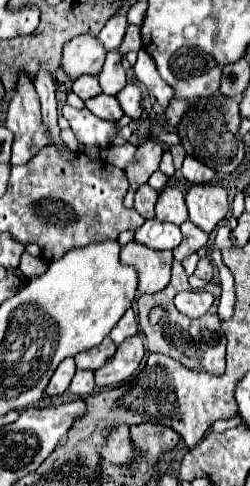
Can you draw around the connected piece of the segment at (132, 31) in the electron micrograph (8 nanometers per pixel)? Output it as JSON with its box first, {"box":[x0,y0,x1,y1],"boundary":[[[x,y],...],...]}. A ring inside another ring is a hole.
{"box":[118,26,142,54],"boundary":[[[128,26],[126,30],[126,36],[122,40],[122,44],[118,46],[118,50],[122,54],[130,52],[130,50],[140,50],[142,48],[142,40],[140,40],[140,28],[138,26]]]}

